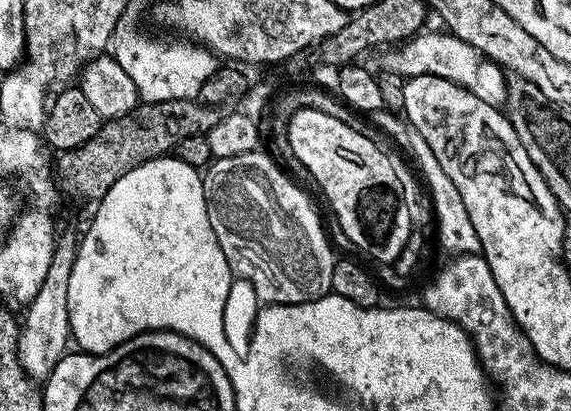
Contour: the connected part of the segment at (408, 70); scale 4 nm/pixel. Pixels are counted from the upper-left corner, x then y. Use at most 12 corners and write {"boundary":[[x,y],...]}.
{"boundary":[[448,31],[382,52],[380,68],[435,75],[504,106],[507,75]]}

